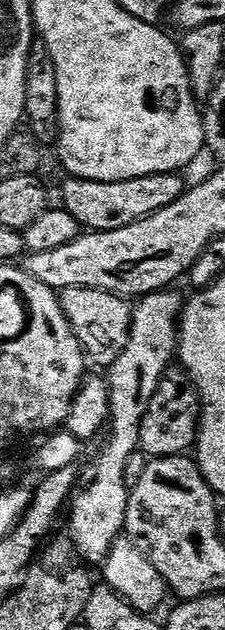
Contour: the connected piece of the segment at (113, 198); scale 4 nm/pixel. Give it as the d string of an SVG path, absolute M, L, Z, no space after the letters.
M167 172L164 176L144 176L143 178L131 178L123 182L91 182L90 180L66 179L66 184L61 188L61 200L63 210L71 214L71 218L82 229L90 232L110 232L111 230L123 230L123 226L131 226L167 206L171 206L187 190L184 175Z

